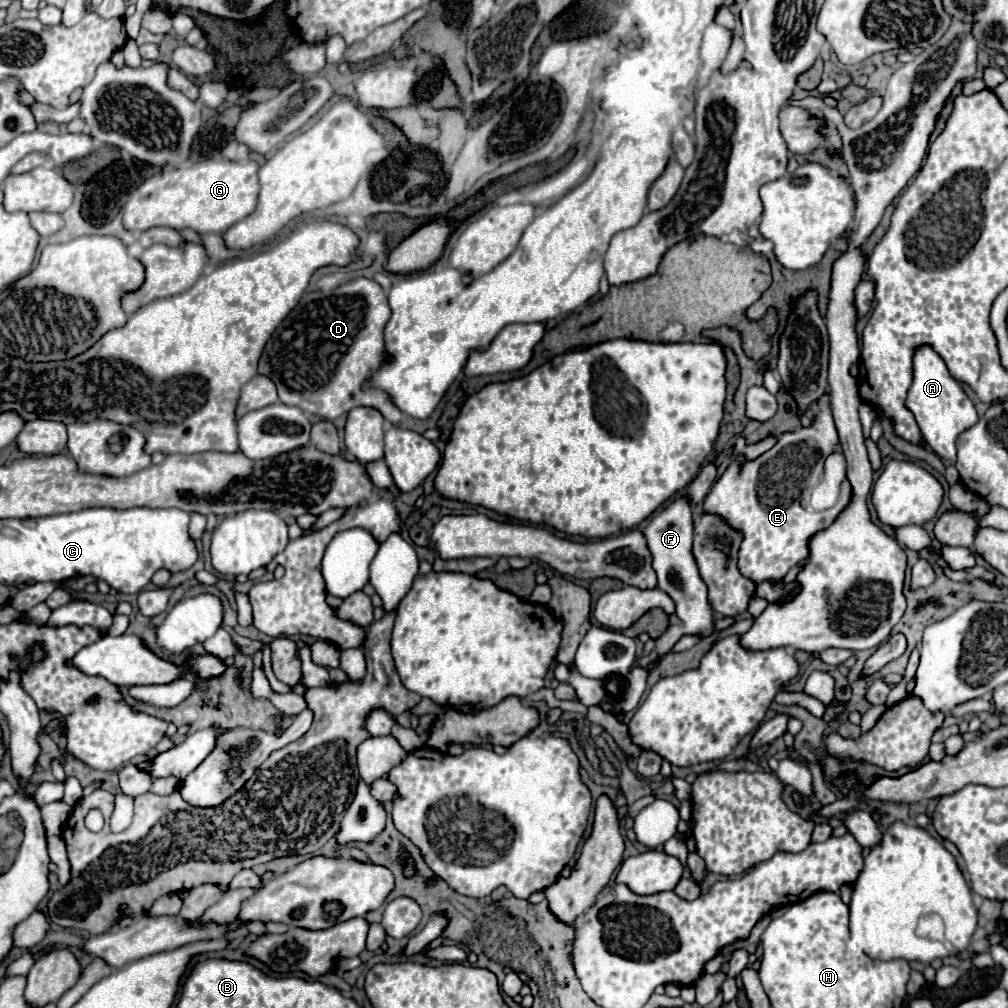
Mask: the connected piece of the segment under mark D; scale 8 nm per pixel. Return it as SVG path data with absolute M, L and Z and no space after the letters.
M356 278L332 292L308 292L268 340L258 364L258 374L276 382L278 396L284 404L298 406L318 418L334 420L354 406L372 406L380 410L388 422L398 424L404 414L396 404L392 404L380 388L364 388L364 380L368 380L368 376L372 376L372 372L384 362L384 324L388 324L388 316L392 316L388 296L378 282L368 278Z

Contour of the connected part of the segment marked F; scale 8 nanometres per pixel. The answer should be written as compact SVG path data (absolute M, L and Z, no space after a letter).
M688 496L672 500L644 528L644 536L648 540L648 548L654 558L652 566L658 574L658 588L664 590L674 600L676 616L682 620L680 626L670 626L668 632L655 641L655 650L658 650L658 654L666 654L666 650L670 650L682 634L698 634L704 638L712 634L714 630L712 608L706 598L706 584L702 582L698 574L698 566L690 552L692 550L692 528L694 528L694 518L692 518L692 504Z

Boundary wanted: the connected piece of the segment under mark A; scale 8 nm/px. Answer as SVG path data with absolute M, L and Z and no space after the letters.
M922 344L914 352L914 376L912 376L912 386L906 396L906 408L914 414L918 428L922 432L924 442L940 456L950 462L956 458L956 438L960 432L966 428L974 426L978 420L976 408L964 388L952 378L948 372L942 356L932 350L932 346Z

